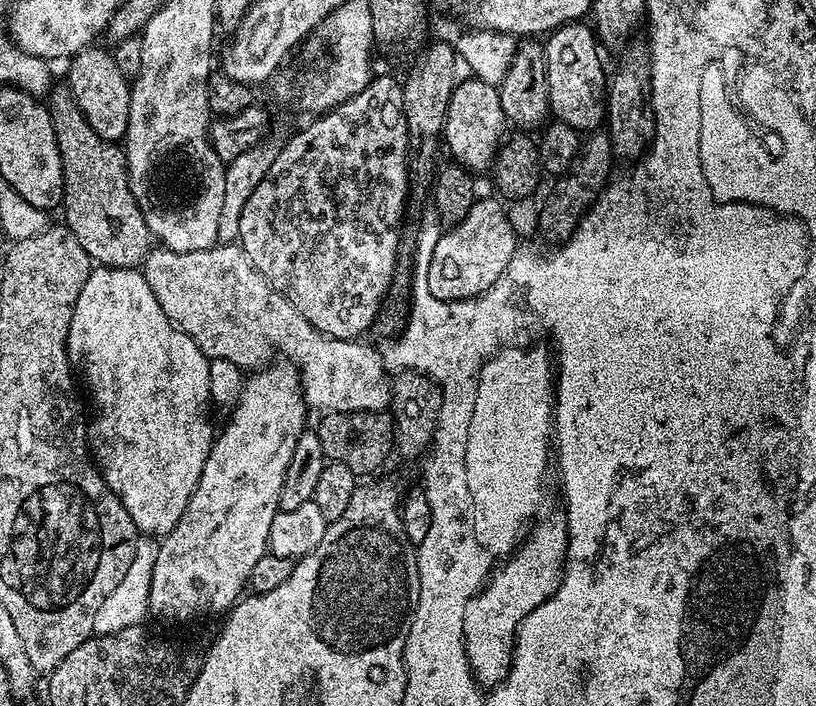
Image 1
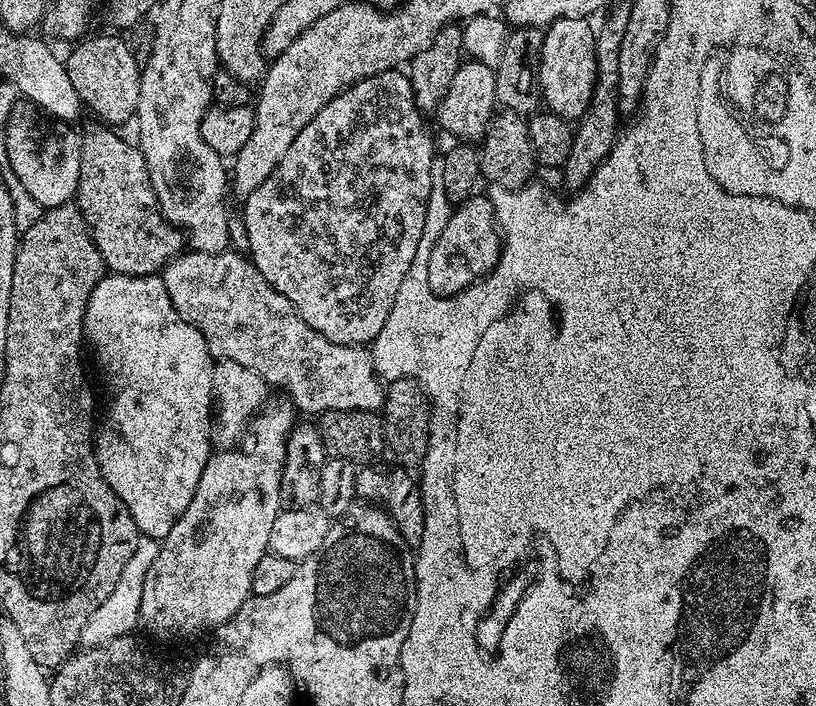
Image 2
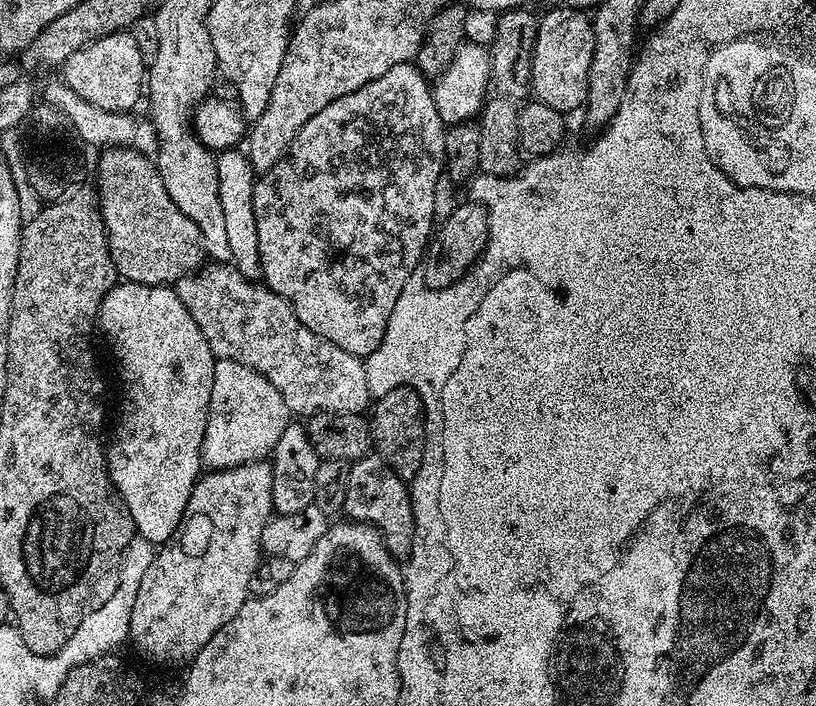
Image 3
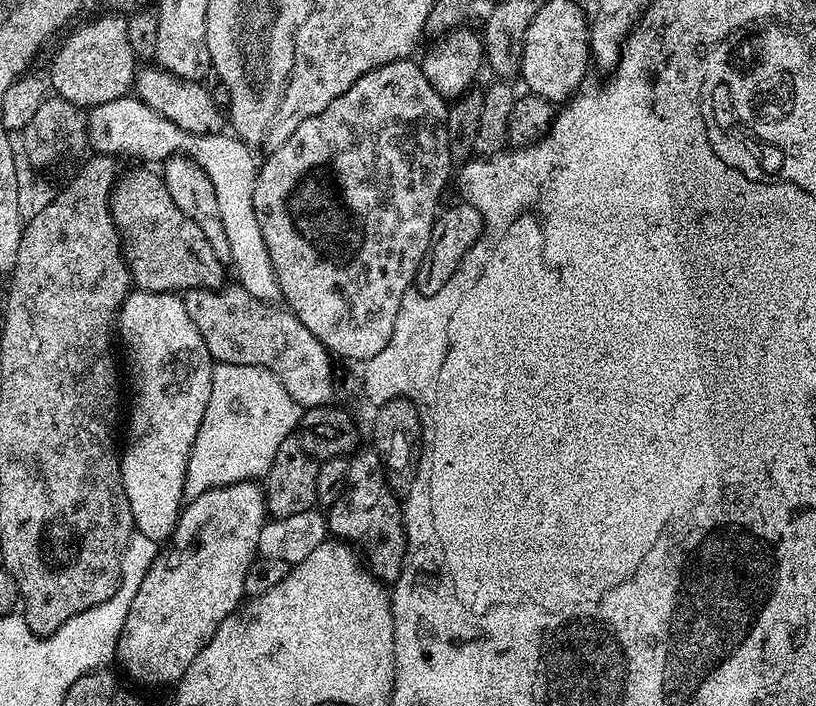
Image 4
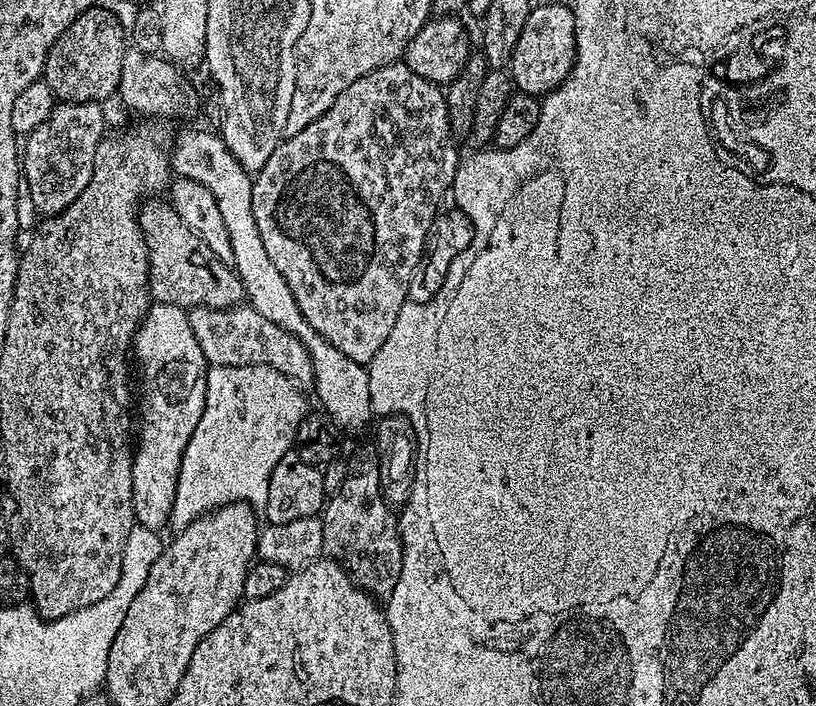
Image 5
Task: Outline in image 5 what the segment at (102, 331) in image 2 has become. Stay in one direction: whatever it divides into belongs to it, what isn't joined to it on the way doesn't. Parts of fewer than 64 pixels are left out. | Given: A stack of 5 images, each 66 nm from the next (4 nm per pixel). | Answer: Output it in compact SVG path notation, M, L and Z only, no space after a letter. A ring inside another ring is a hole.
M149 303L148 311L144 319L140 321L134 337L134 360L140 363L140 388L144 393L140 396L140 416L138 420L138 432L140 428L140 441L135 441L132 454L132 501L134 502L134 514L136 524L141 528L163 529L168 524L168 519L174 506L174 494L178 490L178 470L182 466L182 454L186 450L186 442L190 442L190 434L194 434L194 426L198 426L198 418L202 418L202 410L206 402L206 382L208 381L208 360L202 354L202 346L198 346L198 338L194 338L194 330L188 321L188 313L176 304Z

